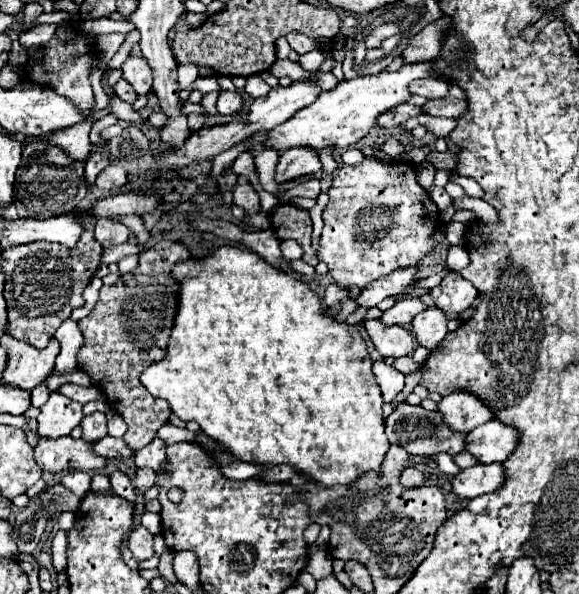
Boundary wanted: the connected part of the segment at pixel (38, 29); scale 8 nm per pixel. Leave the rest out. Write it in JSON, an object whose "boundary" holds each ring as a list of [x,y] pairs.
{"boundary":[[[40,24],[19,34],[19,42],[25,48],[31,46],[45,46],[54,36],[58,25]]]}

